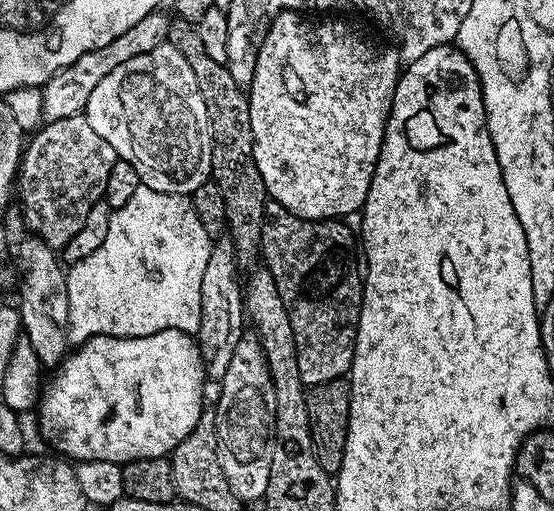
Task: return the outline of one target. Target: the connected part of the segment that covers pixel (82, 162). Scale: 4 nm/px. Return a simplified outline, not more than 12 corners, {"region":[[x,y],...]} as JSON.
{"region":[[83,115],[37,128],[20,159],[28,232],[60,251],[117,155]]}

